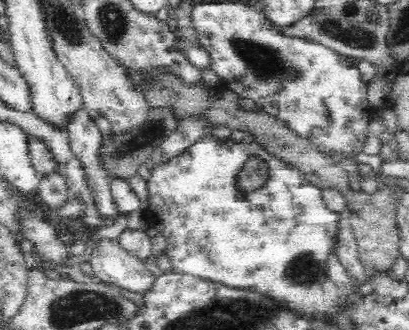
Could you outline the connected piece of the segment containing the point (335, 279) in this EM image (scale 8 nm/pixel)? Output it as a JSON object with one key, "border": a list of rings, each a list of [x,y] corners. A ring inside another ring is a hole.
{"border":[[[209,135],[201,138],[198,144],[191,146],[189,151],[183,152],[177,158],[171,158],[171,160],[161,164],[149,164],[151,176],[146,181],[147,198],[145,198],[145,201],[147,201],[147,208],[145,208],[144,212],[150,226],[165,238],[167,246],[165,246],[164,254],[169,257],[173,272],[196,276],[203,280],[213,280],[226,284],[231,288],[255,288],[259,292],[266,292],[267,296],[273,296],[277,300],[293,305],[294,308],[302,309],[302,312],[323,312],[324,309],[331,308],[335,301],[340,303],[340,298],[347,292],[348,285],[351,284],[353,279],[347,274],[346,268],[335,255],[335,222],[339,214],[327,209],[321,198],[320,190],[307,184],[301,173],[291,169],[282,160],[268,154],[258,143],[237,144],[237,142],[233,141],[231,138],[226,140],[226,138],[216,138]],[[252,155],[257,155],[257,157],[267,162],[269,176],[267,176],[267,182],[261,188],[245,192],[239,190],[241,188],[237,188],[237,177],[239,172],[243,170],[243,165],[247,162],[247,159]]]}

